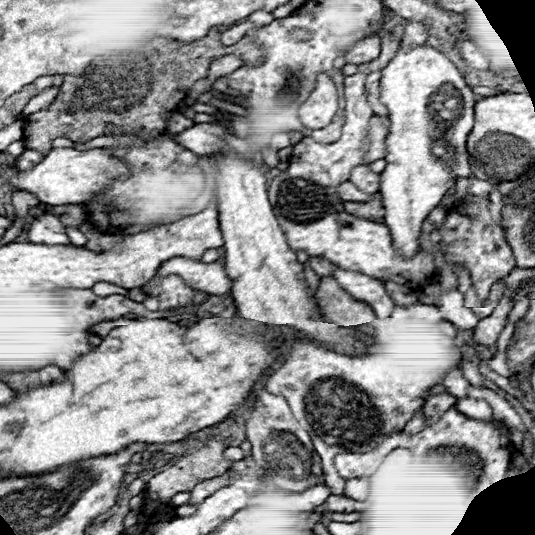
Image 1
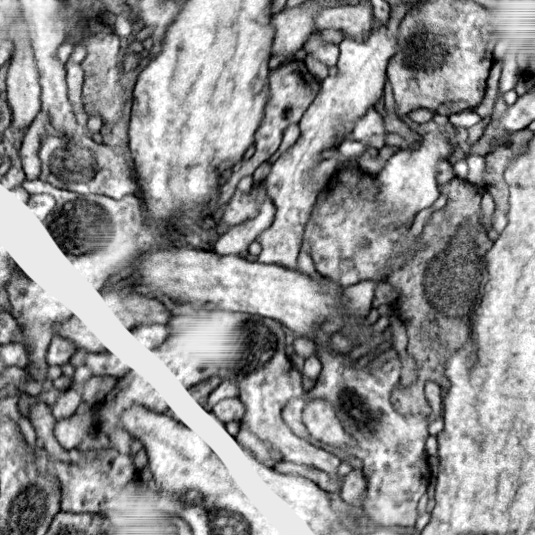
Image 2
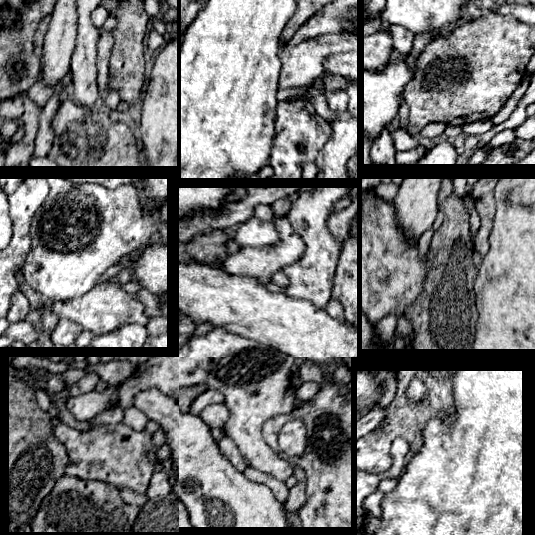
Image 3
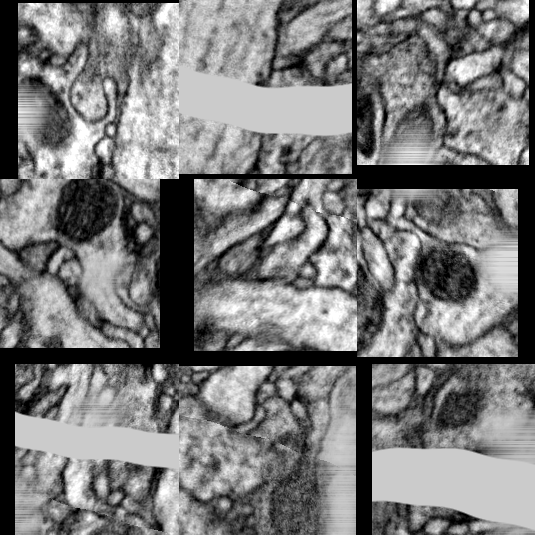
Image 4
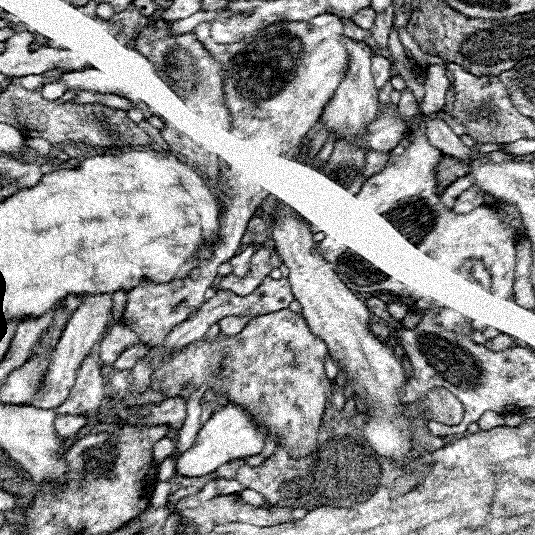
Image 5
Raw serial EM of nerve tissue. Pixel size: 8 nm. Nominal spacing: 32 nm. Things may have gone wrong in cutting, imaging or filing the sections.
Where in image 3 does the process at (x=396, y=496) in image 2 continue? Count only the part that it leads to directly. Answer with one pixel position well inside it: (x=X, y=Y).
(x=339, y=472)

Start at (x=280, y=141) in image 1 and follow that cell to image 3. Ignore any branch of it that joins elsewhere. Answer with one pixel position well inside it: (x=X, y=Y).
(x=308, y=391)

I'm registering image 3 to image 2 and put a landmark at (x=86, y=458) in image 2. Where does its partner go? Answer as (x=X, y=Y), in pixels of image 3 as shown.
(x=98, y=431)

